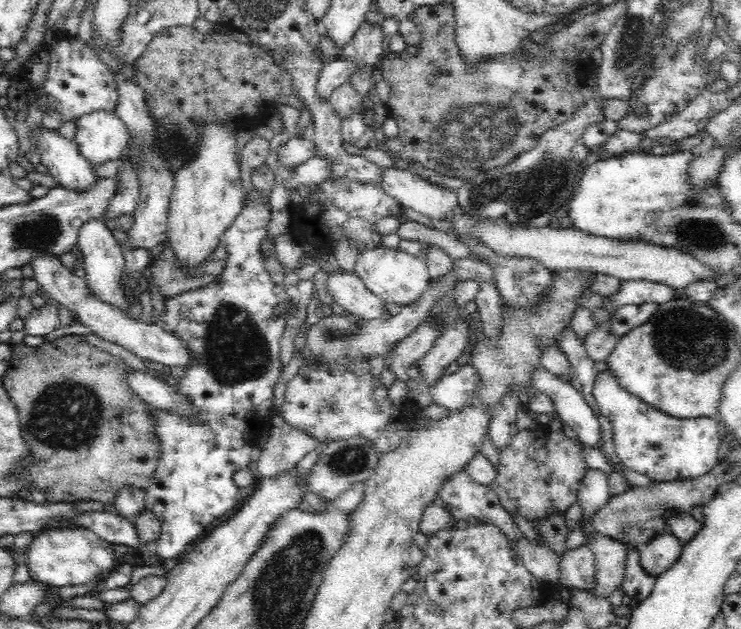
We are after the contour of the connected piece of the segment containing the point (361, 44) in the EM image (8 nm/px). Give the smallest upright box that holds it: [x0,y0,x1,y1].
[341,20,385,67]

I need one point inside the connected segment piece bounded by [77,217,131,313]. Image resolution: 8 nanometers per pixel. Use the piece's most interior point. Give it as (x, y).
(103, 261)

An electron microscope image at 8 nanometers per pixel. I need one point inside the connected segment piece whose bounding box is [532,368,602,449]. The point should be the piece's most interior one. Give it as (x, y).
(570, 406)

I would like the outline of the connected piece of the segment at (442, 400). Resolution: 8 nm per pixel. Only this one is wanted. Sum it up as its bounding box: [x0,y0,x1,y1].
[431,366,478,411]

